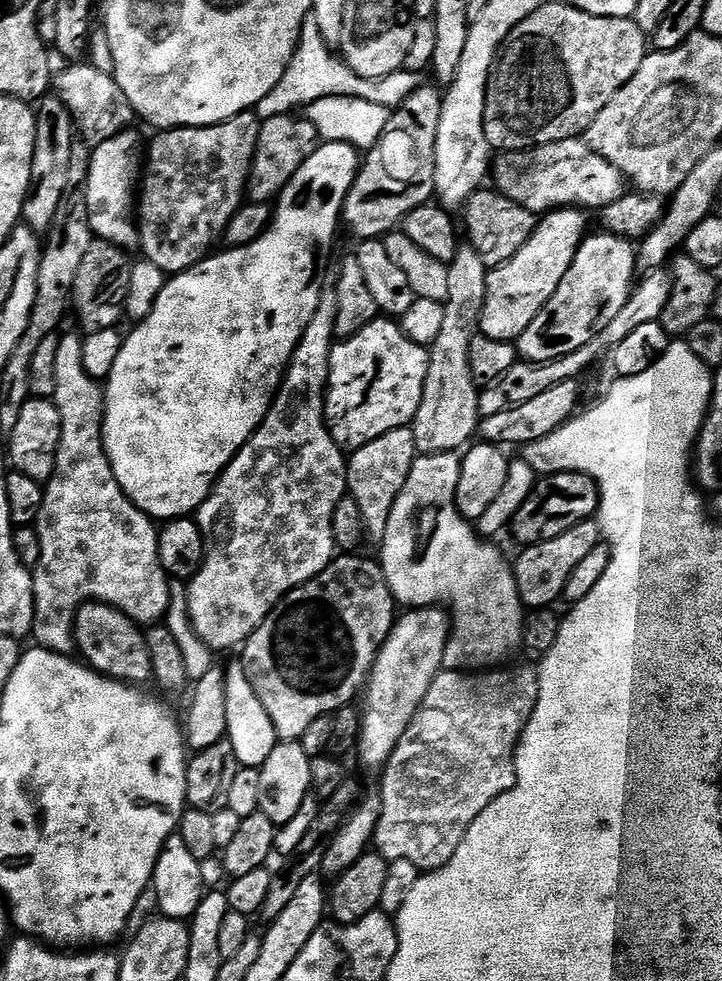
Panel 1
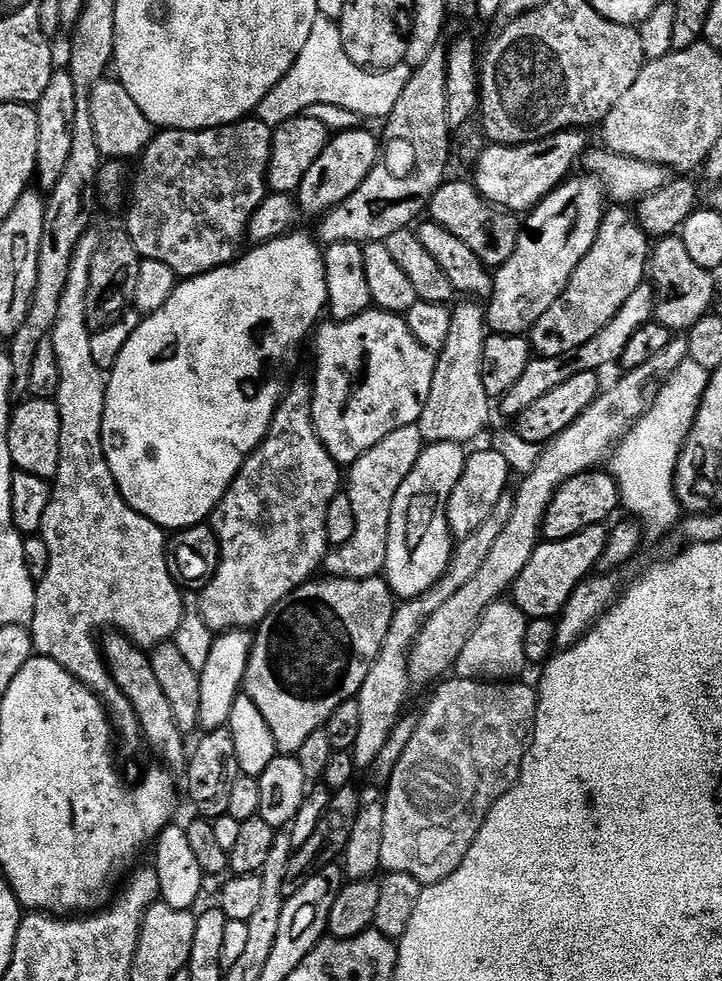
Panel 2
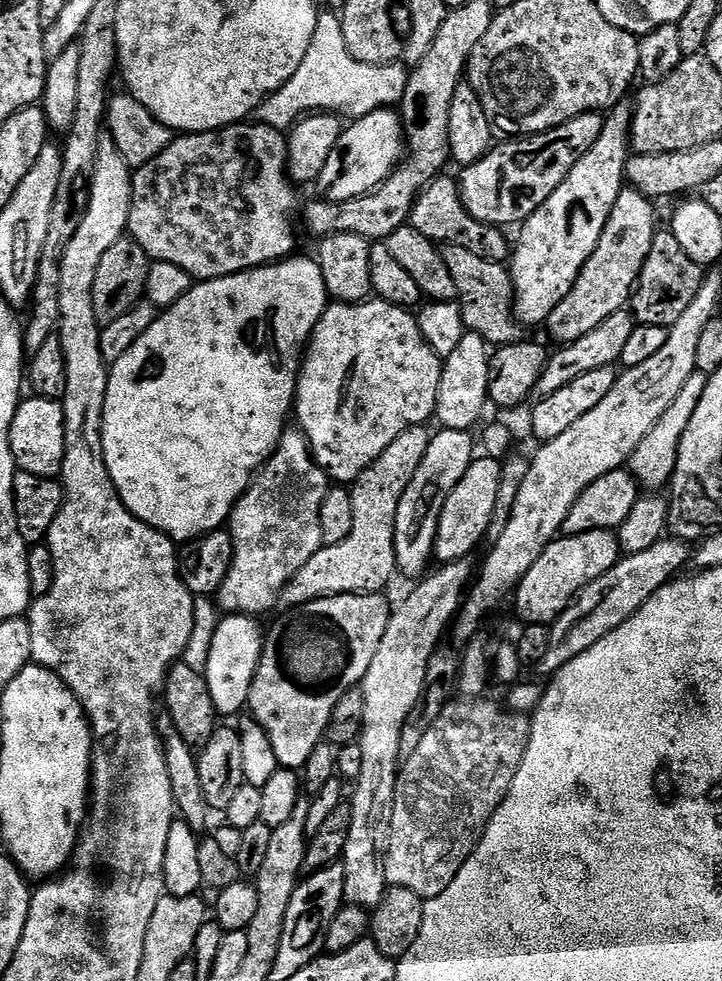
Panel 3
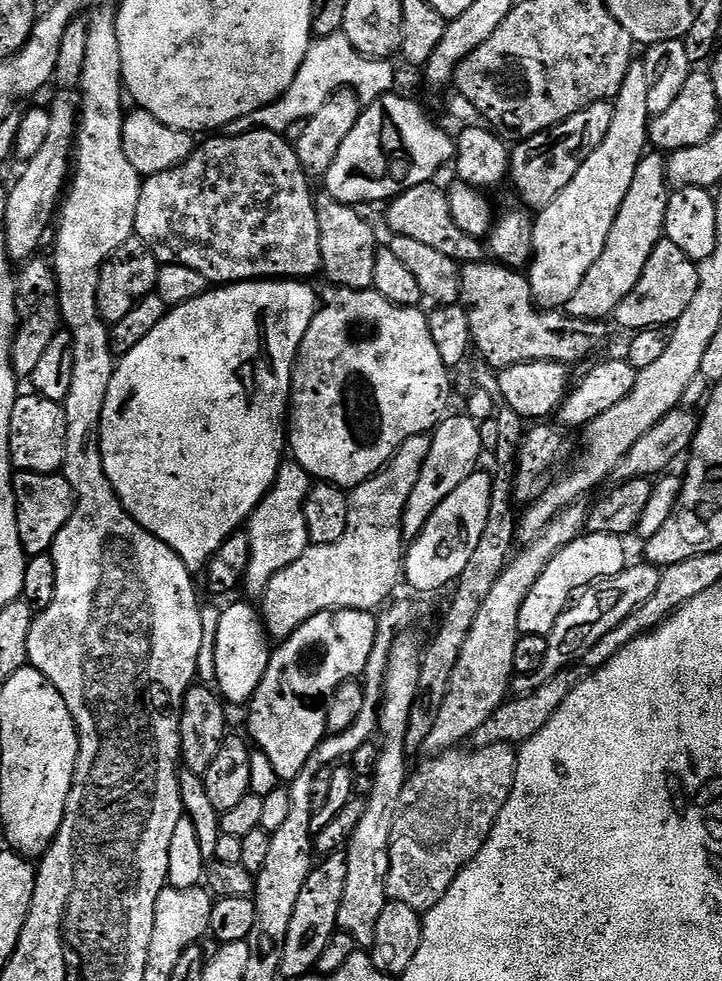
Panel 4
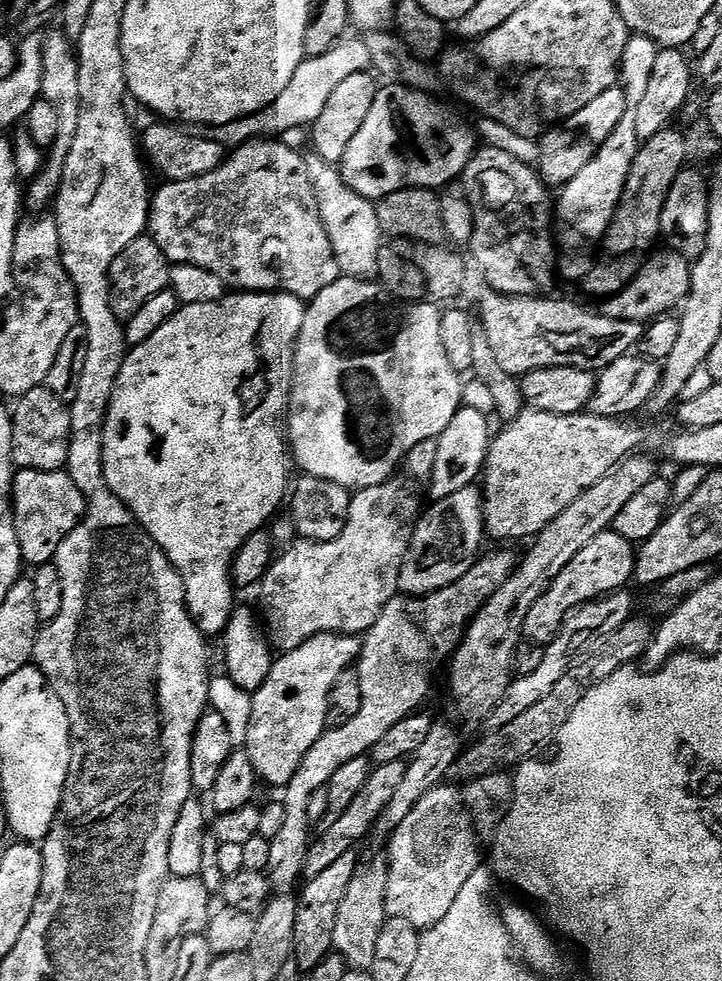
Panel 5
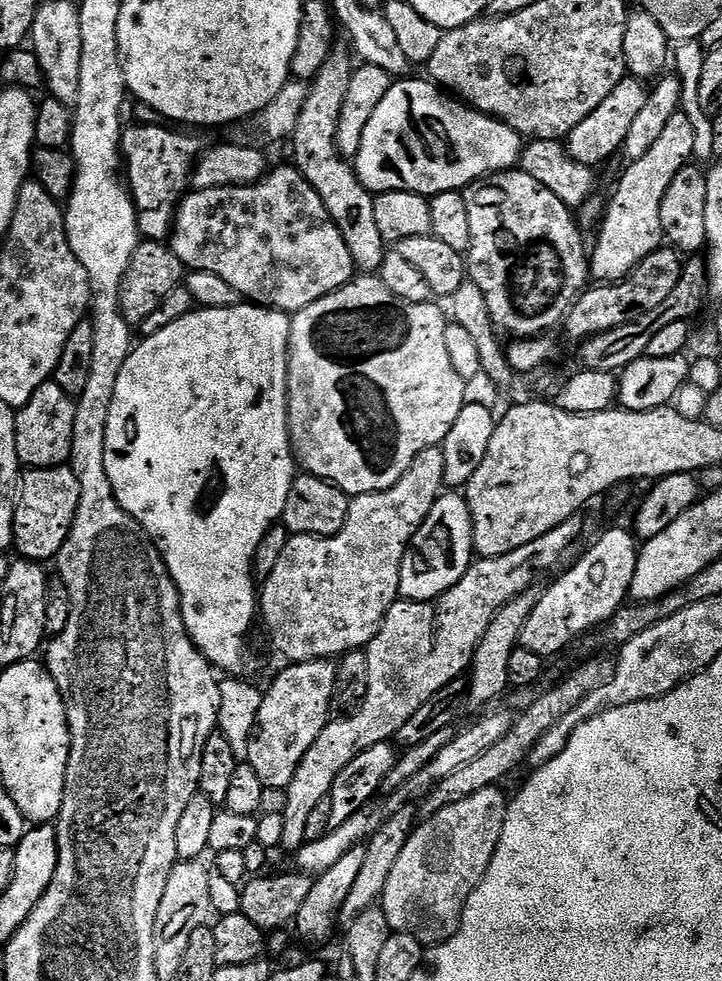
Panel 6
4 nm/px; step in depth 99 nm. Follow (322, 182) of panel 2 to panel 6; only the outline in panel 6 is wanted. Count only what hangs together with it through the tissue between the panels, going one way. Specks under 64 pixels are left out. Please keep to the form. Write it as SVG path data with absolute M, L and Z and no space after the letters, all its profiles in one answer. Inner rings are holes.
M412 79L393 82L370 122L366 122L354 167L369 192L416 192L431 198L439 192L460 192L475 180L519 165L520 133L495 116L477 112L445 94L435 83Z

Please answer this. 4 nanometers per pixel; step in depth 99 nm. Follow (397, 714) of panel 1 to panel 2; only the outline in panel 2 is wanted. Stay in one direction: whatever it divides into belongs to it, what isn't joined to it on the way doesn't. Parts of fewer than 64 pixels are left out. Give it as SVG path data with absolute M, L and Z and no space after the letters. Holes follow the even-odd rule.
M673 338L666 350L662 350L662 354L655 358L650 358L646 366L624 372L613 388L605 387L596 401L569 428L548 441L536 459L536 465L521 479L524 481L521 482L520 489L515 489L514 510L503 527L502 534L491 547L485 564L478 569L478 574L474 574L474 578L470 578L470 582L466 582L466 586L462 586L462 590L458 590L458 594L454 594L454 598L449 598L434 614L430 614L430 618L422 626L412 653L408 656L408 679L413 685L435 685L455 669L458 654L462 654L466 642L470 642L470 634L474 634L484 611L501 599L511 589L518 574L526 570L530 554L534 554L537 544L541 543L540 523L543 522L546 506L550 506L556 491L570 478L599 469L603 465L600 463L603 460L605 463L611 457L616 445L652 405L652 399L660 391L660 385L687 359L687 339Z

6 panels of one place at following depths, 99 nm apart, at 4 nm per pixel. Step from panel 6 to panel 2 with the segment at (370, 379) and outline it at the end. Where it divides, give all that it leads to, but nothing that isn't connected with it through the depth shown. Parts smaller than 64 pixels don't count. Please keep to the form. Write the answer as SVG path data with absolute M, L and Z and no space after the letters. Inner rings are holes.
M369 310L358 314L358 318L321 323L319 327L315 329L314 340L315 336L316 377L311 377L310 380L312 385L312 417L314 418L314 426L316 427L318 438L326 446L330 458L332 458L336 464L350 466L358 458L362 458L362 454L366 454L366 450L378 446L378 442L382 442L382 438L386 438L386 434L394 434L394 430L402 430L402 426L420 423L420 415L426 406L426 398L430 398L430 386L434 382L436 356L430 350L426 350L426 346L422 346L422 342L418 342L418 338L414 338L414 334L410 334L410 326L403 315L395 312Z

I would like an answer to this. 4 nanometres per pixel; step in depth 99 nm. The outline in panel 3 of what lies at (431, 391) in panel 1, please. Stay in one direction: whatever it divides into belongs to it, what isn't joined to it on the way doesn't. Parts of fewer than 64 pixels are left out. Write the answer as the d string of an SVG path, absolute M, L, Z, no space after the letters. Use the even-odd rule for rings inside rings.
M465 331L462 342L458 342L454 354L447 356L440 369L435 419L440 420L441 429L453 428L459 432L466 432L475 429L476 423L481 423L480 415L484 412L484 404L489 403L489 363L489 345L485 344L478 334Z

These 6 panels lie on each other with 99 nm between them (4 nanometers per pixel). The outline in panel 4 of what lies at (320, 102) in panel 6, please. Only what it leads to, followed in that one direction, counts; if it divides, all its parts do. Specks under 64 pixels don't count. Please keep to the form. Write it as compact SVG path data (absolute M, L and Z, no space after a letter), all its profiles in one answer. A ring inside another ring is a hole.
M316 196L322 276L329 280L329 285L362 292L371 289L374 282L374 258L378 243L375 230L356 212L359 211L353 205L338 202L333 196Z

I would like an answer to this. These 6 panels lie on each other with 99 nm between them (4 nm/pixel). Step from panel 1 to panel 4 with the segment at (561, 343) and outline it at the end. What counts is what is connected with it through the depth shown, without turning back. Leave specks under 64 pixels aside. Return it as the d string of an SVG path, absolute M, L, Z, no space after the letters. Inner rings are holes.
M649 151L638 162L638 170L634 170L634 182L630 182L630 190L626 190L626 198L622 198L618 218L614 218L614 226L610 226L610 234L602 254L598 254L598 262L590 266L586 278L582 278L582 286L578 286L574 298L570 298L566 306L568 315L583 320L607 321L622 298L638 286L638 278L642 278L642 270L646 270L646 262L650 262L654 246L664 236L669 195L665 157L659 151Z

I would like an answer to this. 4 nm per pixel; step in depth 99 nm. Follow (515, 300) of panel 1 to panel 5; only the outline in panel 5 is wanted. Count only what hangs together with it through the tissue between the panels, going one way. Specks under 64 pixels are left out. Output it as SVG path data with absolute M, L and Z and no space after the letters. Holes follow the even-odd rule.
M629 35L626 42L626 50L622 54L620 63L622 65L622 87L626 94L626 102L628 109L622 118L622 122L618 122L618 126L614 126L614 134L610 134L610 138L606 138L606 142L602 146L602 150L598 150L598 154L594 154L594 158L582 170L582 174L578 174L559 189L560 200L555 205L554 212L558 217L558 224L564 229L559 229L558 240L562 245L562 255L558 260L558 272L561 277L564 276L568 280L583 281L588 275L588 271L592 268L594 257L592 257L592 247L596 243L603 241L608 234L608 227L612 225L612 220L616 217L616 210L620 206L620 199L624 197L624 189L628 187L630 181L628 175L634 166L634 158L640 152L642 141L637 133L637 117L638 110L636 107L645 97L646 86L650 85L650 74L653 73L654 62L657 61L661 49L650 38L645 36Z

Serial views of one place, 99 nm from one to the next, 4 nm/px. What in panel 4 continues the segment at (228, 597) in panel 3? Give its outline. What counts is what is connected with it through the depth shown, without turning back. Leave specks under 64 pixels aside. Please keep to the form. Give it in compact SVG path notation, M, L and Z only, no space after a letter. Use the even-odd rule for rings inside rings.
M295 462L281 463L272 489L265 494L264 501L255 508L246 525L250 538L250 566L242 585L243 591L248 591L255 598L263 597L274 576L304 556L310 546L304 504L313 487L313 477L303 466Z

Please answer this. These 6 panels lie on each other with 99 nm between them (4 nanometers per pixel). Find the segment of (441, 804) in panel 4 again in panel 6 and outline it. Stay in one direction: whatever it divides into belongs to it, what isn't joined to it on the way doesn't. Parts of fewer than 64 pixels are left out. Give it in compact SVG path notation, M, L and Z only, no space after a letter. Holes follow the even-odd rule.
M497 786L478 790L478 794L470 794L470 798L454 802L454 806L446 806L446 810L440 810L438 814L415 825L393 870L390 871L383 892L382 907L386 922L393 932L410 934L419 944L435 946L447 942L460 929L460 919L466 902L482 882L494 858L494 850L502 838L502 826L506 822L510 803L509 797L504 797L502 789L503 787Z

